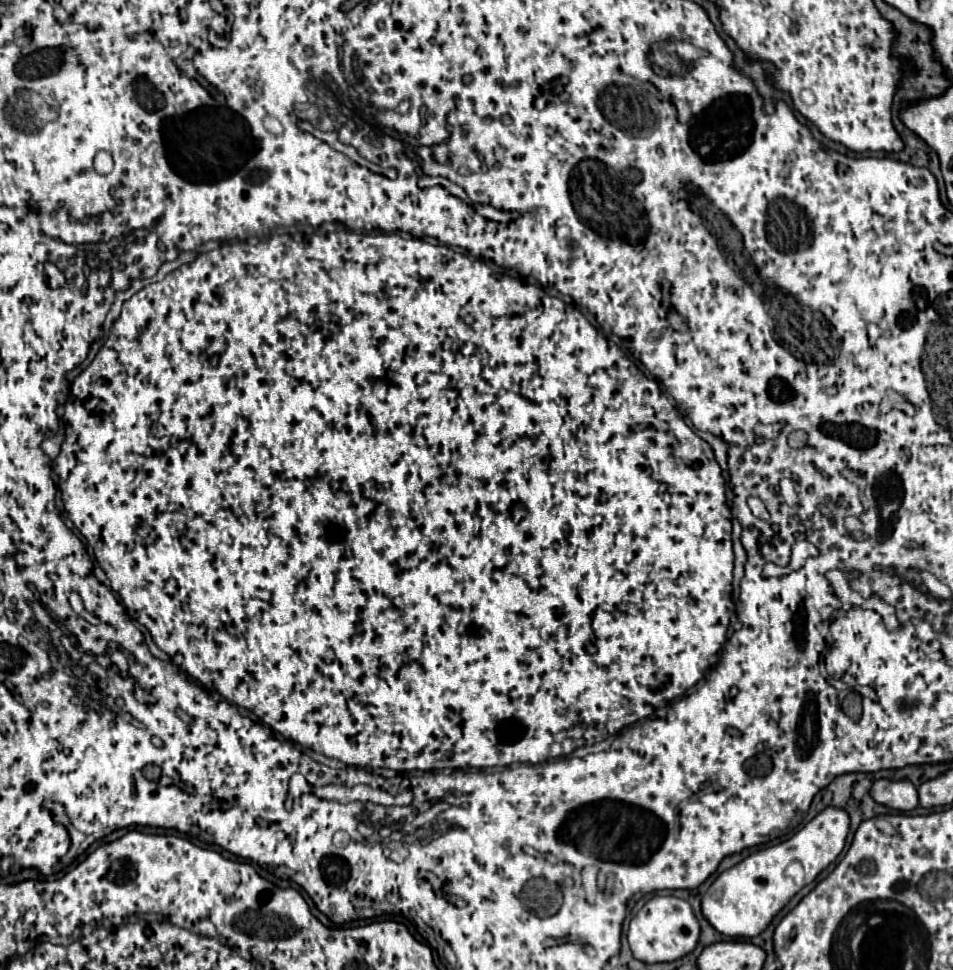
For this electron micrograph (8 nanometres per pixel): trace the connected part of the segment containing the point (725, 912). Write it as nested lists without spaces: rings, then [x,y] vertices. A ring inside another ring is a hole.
[[[828,806],[826,810],[816,814],[792,838],[780,844],[756,850],[750,856],[746,856],[742,862],[738,862],[736,866],[724,870],[702,896],[702,914],[724,936],[730,936],[730,938],[758,936],[762,930],[768,928],[772,918],[798,892],[796,885],[804,887],[810,884],[828,864],[832,864],[840,856],[846,844],[848,830],[850,830],[848,812],[842,808]],[[794,860],[798,862],[790,864]],[[784,868],[786,868],[786,876],[784,876]]]

